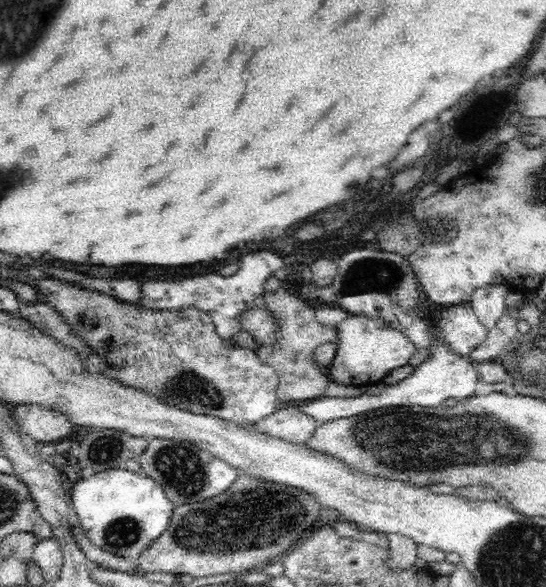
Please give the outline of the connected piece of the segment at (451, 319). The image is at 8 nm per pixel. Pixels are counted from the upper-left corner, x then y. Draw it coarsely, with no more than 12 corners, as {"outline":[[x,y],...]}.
{"outline":[[469,304],[437,320],[437,336],[467,358],[489,336]]}

